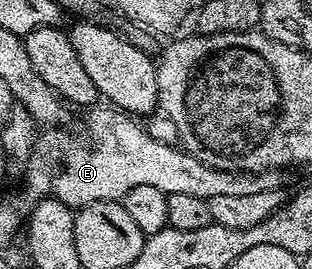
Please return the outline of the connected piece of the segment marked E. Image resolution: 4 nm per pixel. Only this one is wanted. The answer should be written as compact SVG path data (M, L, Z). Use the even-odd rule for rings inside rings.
M97 107L92 110L89 122L85 125L85 133L89 136L89 145L64 133L64 128L53 127L42 132L38 136L33 154L28 163L23 166L25 173L25 190L21 197L26 201L26 206L32 207L45 197L53 197L56 201L62 201L64 205L76 211L83 205L99 203L100 201L121 201L131 187L159 187L166 195L199 195L203 198L215 195L255 195L255 191L267 191L268 189L282 188L282 174L277 171L263 173L239 173L228 169L216 169L199 159L195 159L190 153L177 145L168 145L152 138L144 124L136 125L130 114L116 107Z

